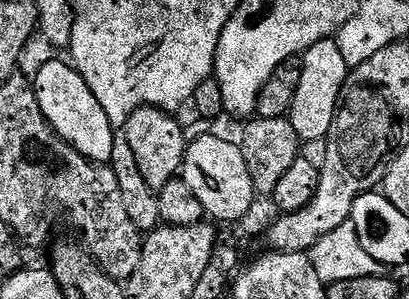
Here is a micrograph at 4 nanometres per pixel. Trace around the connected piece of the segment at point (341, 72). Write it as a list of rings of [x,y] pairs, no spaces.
[[[334,38],[317,41],[317,45],[308,47],[301,58],[301,85],[297,85],[297,97],[293,97],[289,118],[299,140],[307,143],[326,139],[331,131],[349,69],[345,65],[345,56]]]

